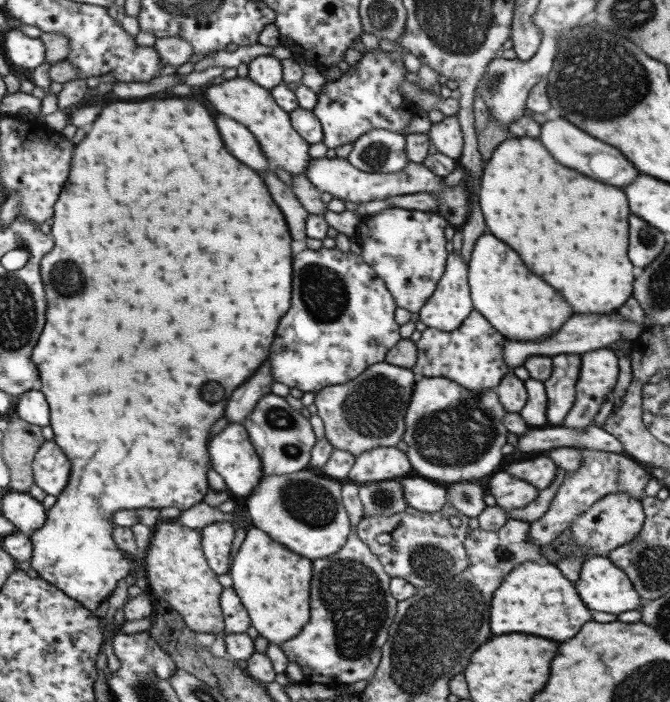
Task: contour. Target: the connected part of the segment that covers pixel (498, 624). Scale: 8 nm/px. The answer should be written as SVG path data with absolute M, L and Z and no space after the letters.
M523 562L506 575L502 586L494 592L490 628L494 634L536 634L556 642L576 636L584 622L590 620L590 610L578 598L574 586L562 572L548 562Z

